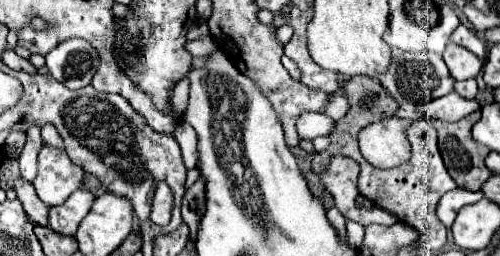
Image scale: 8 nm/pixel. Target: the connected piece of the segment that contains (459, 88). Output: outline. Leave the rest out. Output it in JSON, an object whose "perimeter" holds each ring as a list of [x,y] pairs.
{"perimeter":[[[463,80],[463,82],[455,82],[455,92],[467,100],[477,96],[477,82],[475,80]]]}

